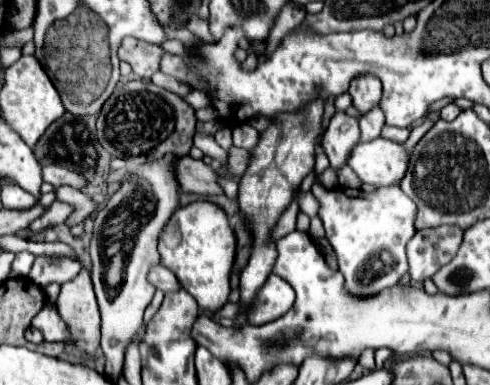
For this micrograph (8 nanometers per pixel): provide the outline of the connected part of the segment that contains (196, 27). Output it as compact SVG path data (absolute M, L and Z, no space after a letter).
M193 16L193 20L189 20L187 28L189 28L195 36L199 36L201 40L205 40L205 42L209 42L209 44L215 44L215 42L217 42L217 40L211 36L211 32L209 32L207 20L199 20L197 16Z

